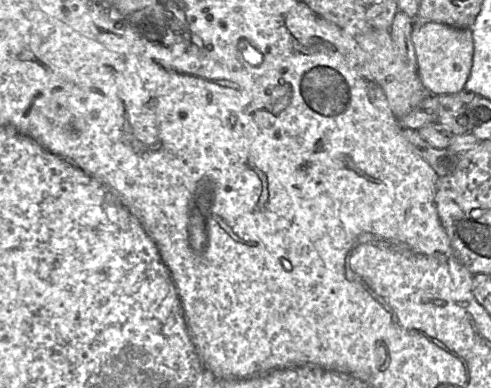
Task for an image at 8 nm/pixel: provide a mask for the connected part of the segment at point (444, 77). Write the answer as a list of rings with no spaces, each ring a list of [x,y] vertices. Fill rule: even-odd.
[[[414,21],[411,38],[417,59],[417,72],[428,93],[455,95],[462,91],[473,63],[474,44],[471,30],[435,22]]]

